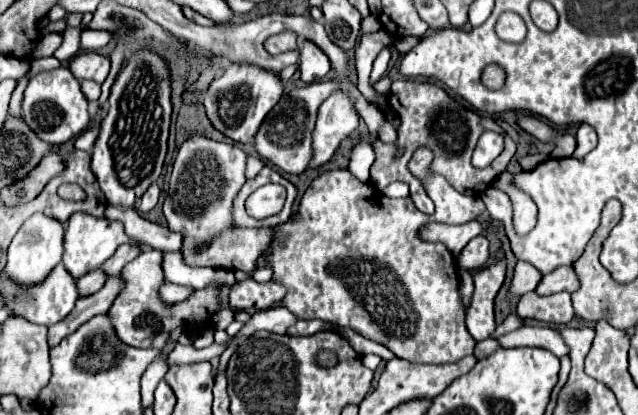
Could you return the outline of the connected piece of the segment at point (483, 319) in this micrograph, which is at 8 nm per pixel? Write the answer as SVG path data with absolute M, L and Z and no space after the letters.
M506 258L496 260L494 264L472 272L476 290L474 290L472 302L470 302L466 309L465 323L466 326L468 326L468 332L472 334L474 340L486 340L486 338L490 338L490 334L492 334L494 328L496 328L496 322L494 322L494 298L496 298L496 294L498 294L502 282L504 282L504 274L506 274Z

